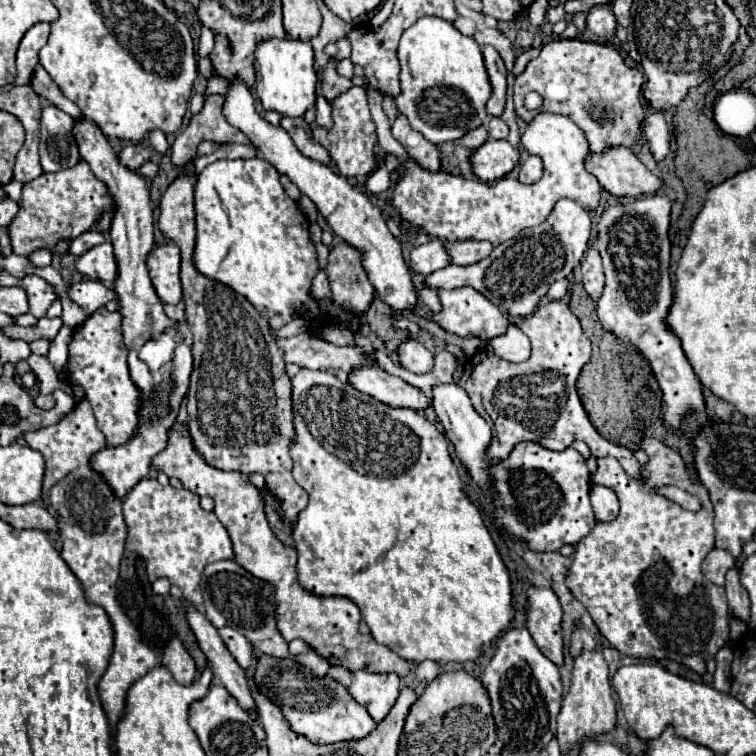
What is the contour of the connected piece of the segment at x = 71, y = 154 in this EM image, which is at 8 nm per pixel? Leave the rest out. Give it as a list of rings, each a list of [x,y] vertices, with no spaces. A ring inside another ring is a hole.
[[[57,106],[43,108],[41,114],[41,168],[43,172],[59,172],[81,162],[79,148],[73,136],[75,120]]]

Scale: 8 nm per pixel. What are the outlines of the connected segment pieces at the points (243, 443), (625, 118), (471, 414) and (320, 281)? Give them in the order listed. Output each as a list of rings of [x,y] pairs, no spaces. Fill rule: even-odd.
[[[191,164],[183,174],[167,188],[161,198],[161,216],[159,230],[181,248],[181,286],[183,300],[187,304],[185,316],[187,324],[193,330],[193,374],[191,388],[187,396],[187,432],[193,440],[195,450],[209,462],[209,466],[219,470],[239,470],[245,474],[259,472],[265,476],[269,490],[281,500],[287,522],[295,522],[297,514],[307,506],[307,492],[291,476],[291,456],[289,442],[293,436],[291,424],[291,380],[285,374],[283,350],[275,344],[269,322],[257,312],[257,308],[245,298],[233,292],[229,286],[209,280],[199,274],[193,266],[193,248],[195,248],[195,212],[193,212],[193,186],[195,176],[191,174]]]
[[[555,40],[543,46],[541,54],[531,60],[525,72],[513,86],[515,112],[525,122],[537,114],[525,108],[525,96],[537,92],[543,98],[541,110],[557,112],[571,118],[589,142],[591,152],[601,152],[609,146],[633,146],[641,136],[641,122],[645,112],[641,108],[643,74],[637,68],[625,66],[619,52],[605,44],[581,40]]]
[[[455,382],[435,384],[433,390],[431,390],[431,402],[433,402],[433,408],[437,412],[437,418],[441,420],[443,428],[445,428],[445,436],[453,442],[453,446],[457,450],[457,456],[467,466],[473,482],[479,484],[483,490],[491,492],[491,478],[489,478],[489,470],[487,470],[489,462],[485,458],[485,448],[491,442],[491,426],[475,412],[475,408],[471,406],[469,396]]]
[[[323,270],[313,278],[311,294],[313,294],[313,298],[317,298],[317,300],[327,298],[327,294],[329,294],[329,280],[327,280],[327,274],[325,274]]]

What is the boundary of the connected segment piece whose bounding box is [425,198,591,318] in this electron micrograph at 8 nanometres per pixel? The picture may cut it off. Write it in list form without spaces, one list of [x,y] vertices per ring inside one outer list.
[[[563,198],[555,204],[553,212],[539,226],[527,228],[525,236],[511,242],[499,244],[491,256],[471,266],[449,264],[429,276],[425,276],[425,286],[435,290],[453,290],[461,286],[471,286],[489,298],[495,306],[505,310],[509,316],[527,316],[535,310],[539,300],[545,296],[549,284],[565,278],[579,266],[579,260],[585,252],[585,246],[591,236],[591,218],[589,212],[571,198]]]

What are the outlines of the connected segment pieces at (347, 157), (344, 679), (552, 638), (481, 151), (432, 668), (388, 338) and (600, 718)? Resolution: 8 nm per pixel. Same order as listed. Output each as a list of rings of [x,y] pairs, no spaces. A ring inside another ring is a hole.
[[[353,86],[349,92],[341,94],[337,100],[333,100],[331,104],[333,110],[333,130],[323,130],[321,126],[313,128],[313,134],[317,138],[317,142],[321,142],[331,158],[337,164],[337,170],[341,176],[345,178],[357,178],[357,176],[367,176],[375,162],[373,162],[373,146],[377,142],[377,134],[375,134],[375,122],[371,120],[369,114],[369,106],[367,106],[367,94],[363,88]]]
[[[331,666],[327,676],[333,678],[333,680],[337,680],[337,682],[341,682],[345,688],[347,688],[349,682],[351,682],[351,672],[349,672],[347,668],[343,668],[343,666]]]
[[[551,588],[527,590],[527,630],[537,648],[557,666],[563,664],[561,616],[561,604]]]
[[[487,140],[471,156],[473,174],[481,182],[493,182],[507,176],[519,162],[519,152],[507,140]]]
[[[425,660],[417,664],[417,680],[419,682],[431,682],[439,674],[439,666],[433,660]]]
[[[375,298],[365,316],[371,332],[375,332],[375,336],[385,344],[389,352],[395,352],[397,344],[407,340],[407,330],[395,330],[389,314],[393,314],[393,310],[387,304],[383,304],[379,298]]]
[[[583,650],[571,670],[571,688],[563,698],[563,706],[557,720],[557,740],[561,750],[567,750],[573,742],[591,734],[609,732],[615,726],[615,700],[609,684],[609,664],[599,650]]]

